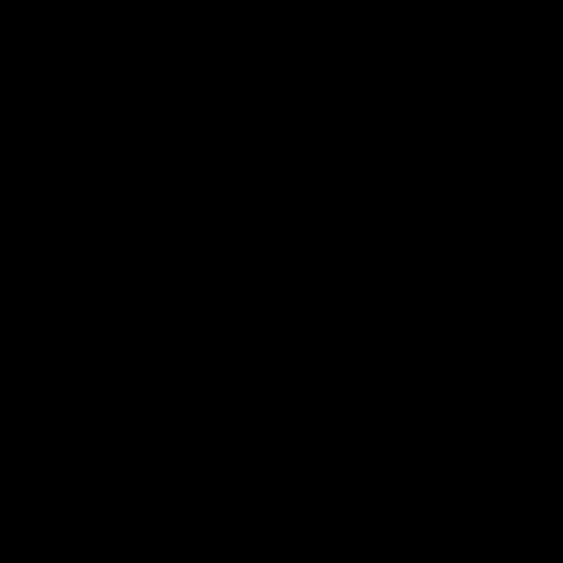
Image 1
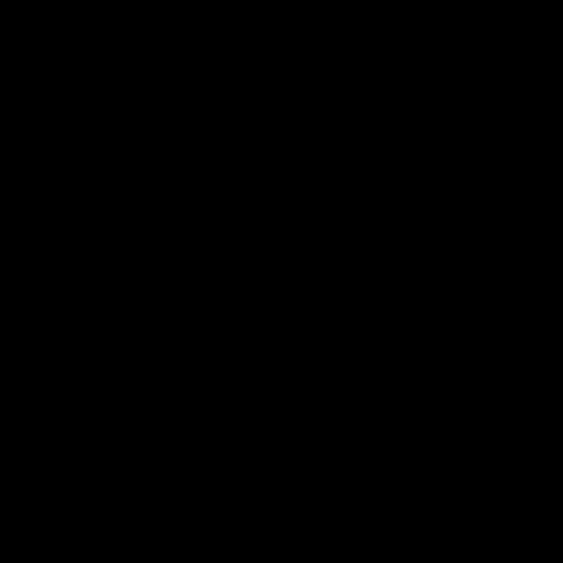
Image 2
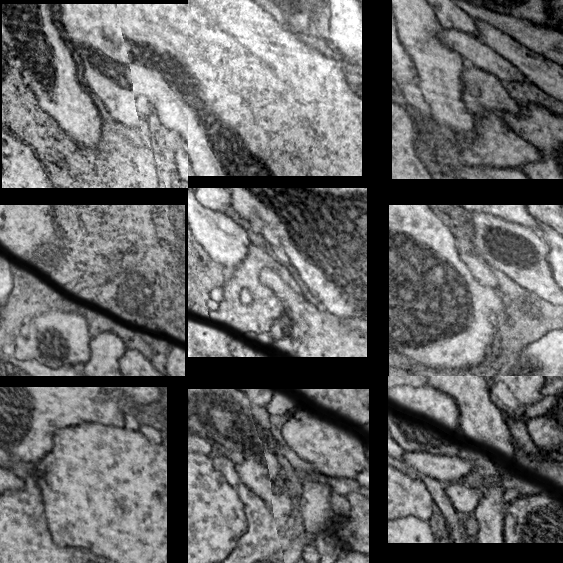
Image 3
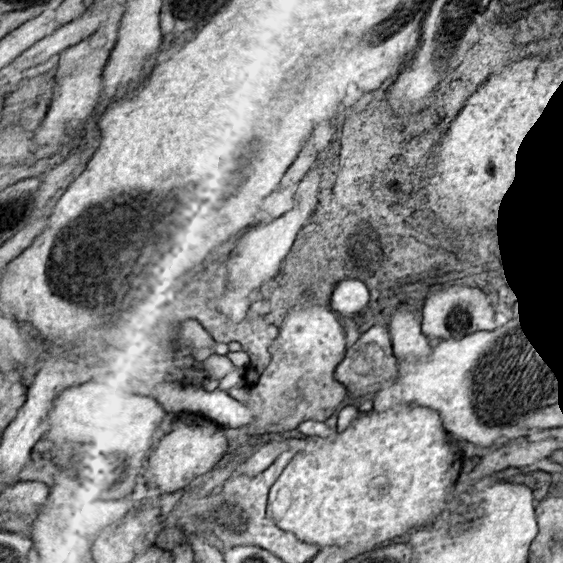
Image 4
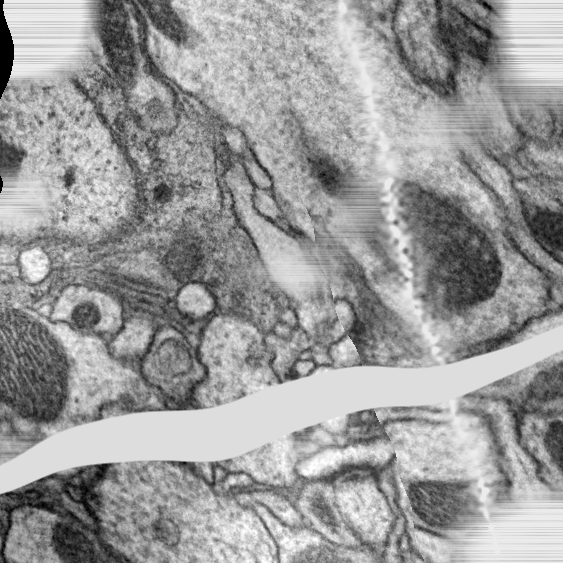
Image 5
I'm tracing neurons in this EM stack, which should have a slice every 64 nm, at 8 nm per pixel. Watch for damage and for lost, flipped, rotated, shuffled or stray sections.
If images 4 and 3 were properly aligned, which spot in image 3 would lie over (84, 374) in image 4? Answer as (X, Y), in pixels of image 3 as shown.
(433, 377)

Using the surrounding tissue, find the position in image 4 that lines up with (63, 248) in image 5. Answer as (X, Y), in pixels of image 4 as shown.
(489, 245)

